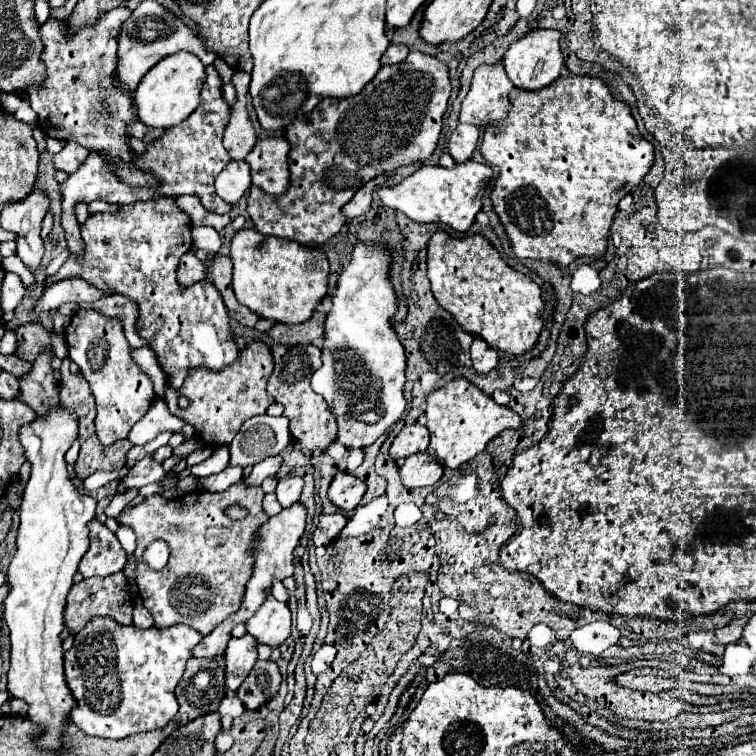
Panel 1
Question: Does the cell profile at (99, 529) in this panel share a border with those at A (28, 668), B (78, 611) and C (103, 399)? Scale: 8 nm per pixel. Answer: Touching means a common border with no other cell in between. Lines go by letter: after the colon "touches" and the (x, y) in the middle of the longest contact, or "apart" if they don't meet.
A: touches (89, 542)
B: touches (103, 576)
C: apart

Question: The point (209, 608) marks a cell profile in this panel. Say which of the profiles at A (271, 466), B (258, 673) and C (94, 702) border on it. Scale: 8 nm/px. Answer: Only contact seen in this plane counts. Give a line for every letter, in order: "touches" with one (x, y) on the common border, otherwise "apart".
A: touches (249, 485)
B: apart
C: touches (180, 623)

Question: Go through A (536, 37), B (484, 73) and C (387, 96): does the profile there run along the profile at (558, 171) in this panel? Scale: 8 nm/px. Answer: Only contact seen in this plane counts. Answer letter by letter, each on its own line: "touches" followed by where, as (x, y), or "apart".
A: touches (536, 89)
B: touches (508, 112)
C: apart

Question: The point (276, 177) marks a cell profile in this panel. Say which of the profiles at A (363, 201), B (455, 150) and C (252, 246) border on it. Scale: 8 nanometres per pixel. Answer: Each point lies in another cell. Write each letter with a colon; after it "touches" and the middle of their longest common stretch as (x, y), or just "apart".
A: apart
B: apart
C: apart

